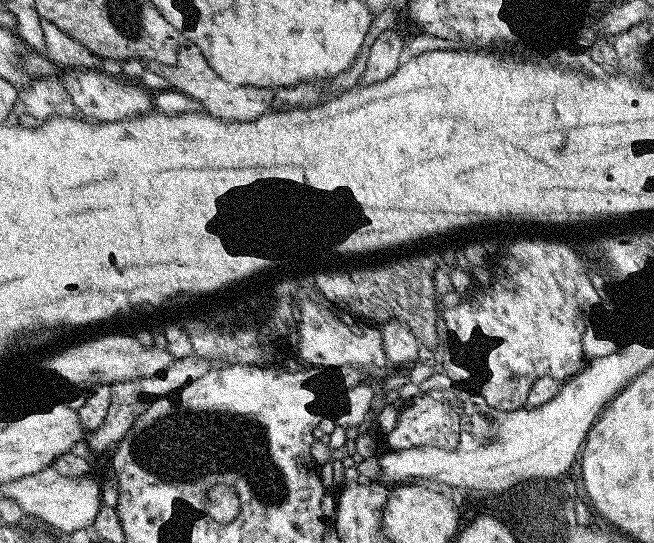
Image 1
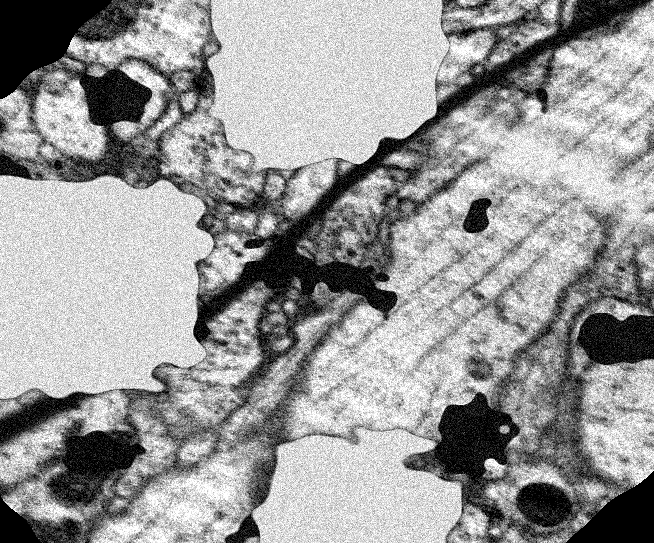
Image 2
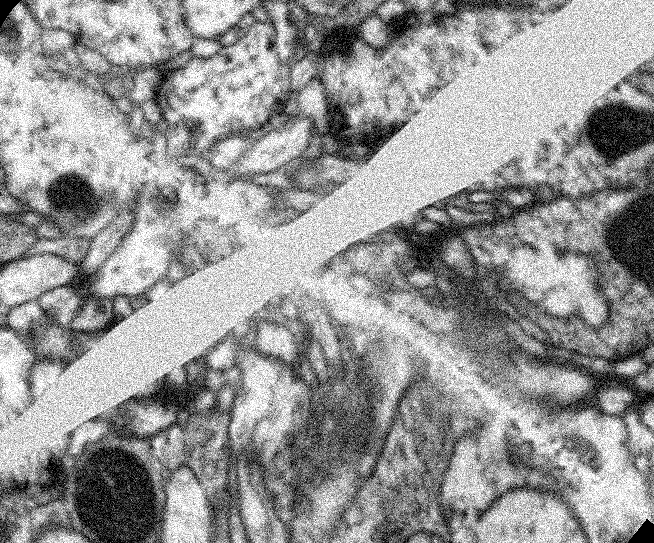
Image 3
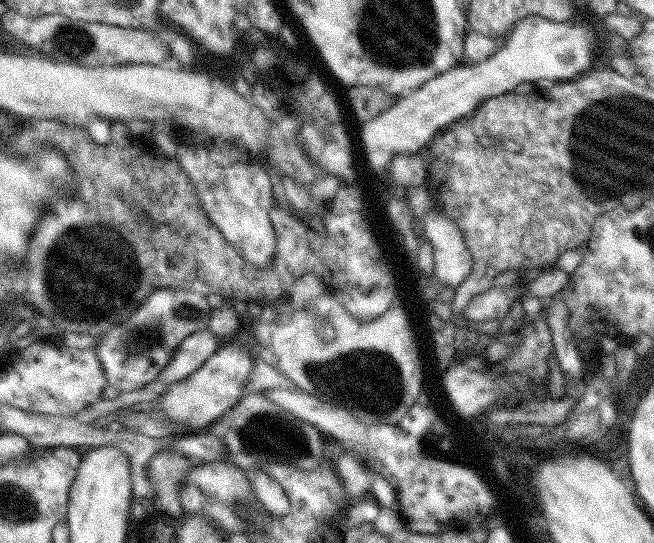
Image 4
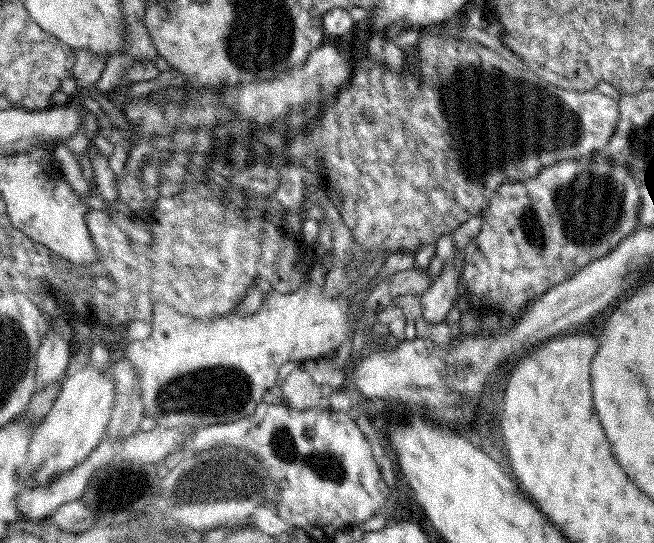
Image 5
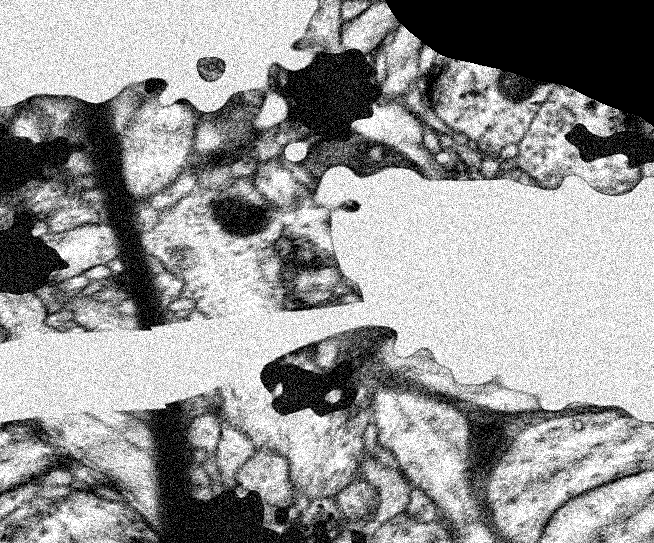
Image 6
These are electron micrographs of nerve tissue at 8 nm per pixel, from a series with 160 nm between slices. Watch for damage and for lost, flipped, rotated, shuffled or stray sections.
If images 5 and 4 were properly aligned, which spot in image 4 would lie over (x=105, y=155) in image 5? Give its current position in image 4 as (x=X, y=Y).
(x=283, y=125)

